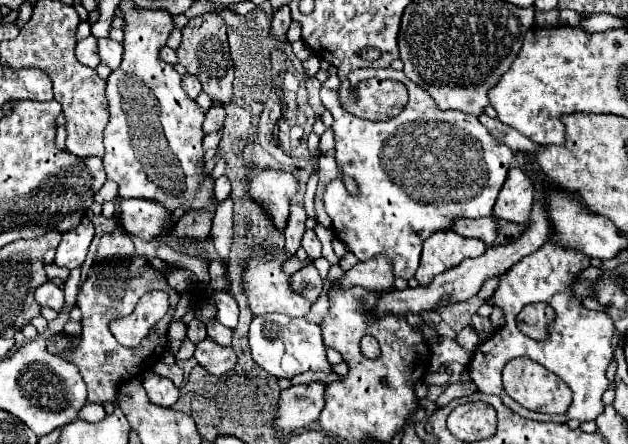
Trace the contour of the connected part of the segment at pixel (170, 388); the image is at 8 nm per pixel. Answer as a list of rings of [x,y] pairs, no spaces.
[[[145,371],[141,375],[143,379],[143,387],[147,391],[147,397],[155,403],[155,405],[161,405],[161,407],[171,407],[177,399],[179,399],[179,389],[173,385],[171,379],[167,377],[161,377],[153,371]]]

